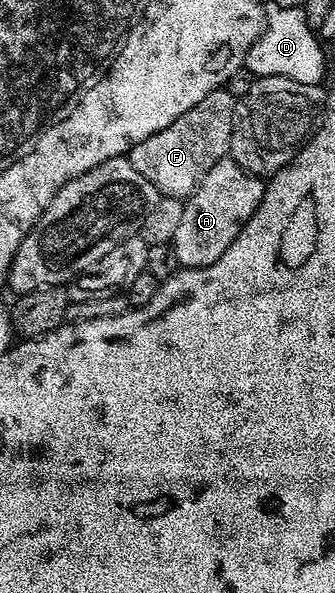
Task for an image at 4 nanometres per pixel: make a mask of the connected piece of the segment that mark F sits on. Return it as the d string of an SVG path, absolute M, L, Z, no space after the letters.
M225 87L212 90L208 98L196 102L192 110L180 114L172 126L156 130L152 138L144 138L128 153L132 166L139 174L144 174L152 186L156 186L159 197L171 196L177 200L188 198L204 174L216 166L216 162L227 159L232 138L232 118L235 97Z

